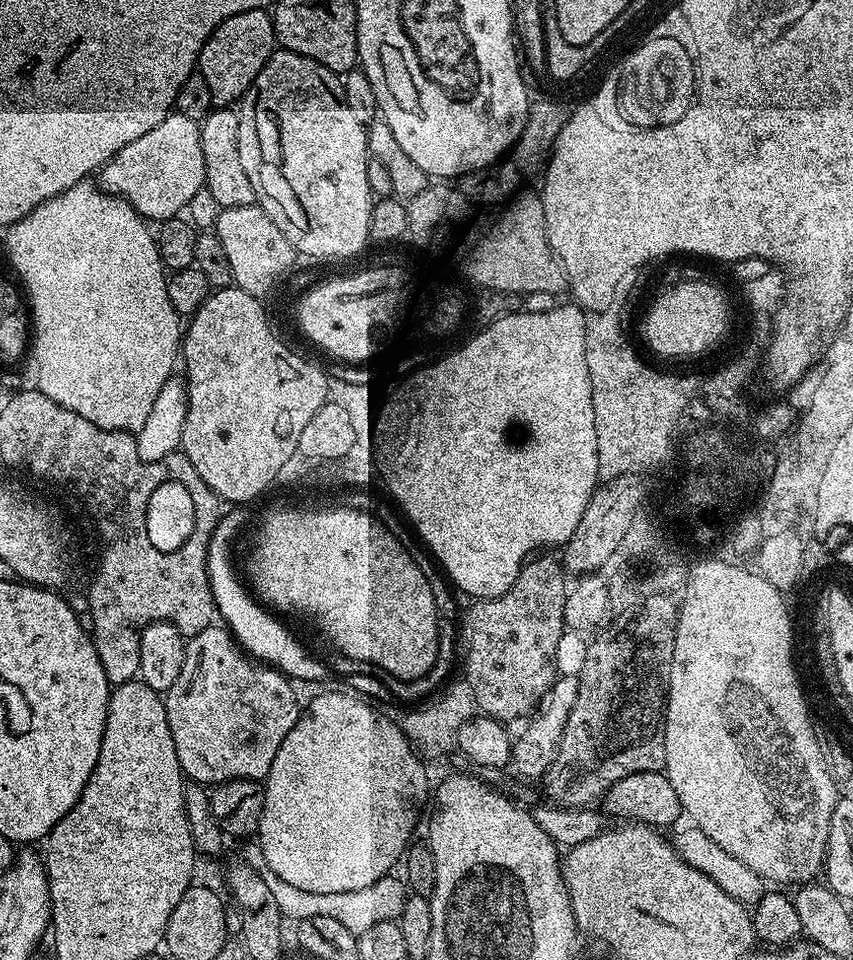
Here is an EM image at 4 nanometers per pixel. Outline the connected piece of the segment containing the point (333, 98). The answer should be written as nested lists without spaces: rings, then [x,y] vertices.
[[[277,50],[272,57],[262,66],[258,78],[248,88],[244,99],[239,101],[238,111],[240,121],[238,122],[238,158],[242,158],[242,166],[246,169],[246,178],[250,178],[250,186],[254,186],[256,204],[266,213],[286,234],[286,238],[296,249],[301,257],[313,256],[316,260],[348,260],[351,256],[358,257],[368,247],[365,228],[368,223],[369,196],[368,183],[365,180],[365,169],[368,166],[368,130],[366,125],[358,122],[356,115],[346,106],[346,94],[344,93],[343,79],[337,73],[331,72],[326,66],[314,62],[314,58],[306,58],[297,52]]]

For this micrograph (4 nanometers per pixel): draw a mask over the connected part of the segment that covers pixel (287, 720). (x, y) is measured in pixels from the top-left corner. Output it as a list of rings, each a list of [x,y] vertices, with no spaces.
[[[219,623],[194,634],[185,643],[182,670],[163,702],[181,772],[189,781],[205,786],[217,786],[234,779],[262,782],[268,777],[270,766],[274,766],[278,746],[282,746],[286,734],[294,730],[302,711],[291,690],[291,679],[249,656],[228,628]]]

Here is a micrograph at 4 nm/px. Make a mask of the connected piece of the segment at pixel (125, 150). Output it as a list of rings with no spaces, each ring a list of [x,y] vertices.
[[[169,112],[154,130],[142,134],[142,138],[134,138],[130,146],[122,146],[114,158],[105,162],[98,173],[98,187],[111,196],[122,197],[145,221],[179,217],[187,209],[190,198],[204,187],[199,123],[181,112]]]

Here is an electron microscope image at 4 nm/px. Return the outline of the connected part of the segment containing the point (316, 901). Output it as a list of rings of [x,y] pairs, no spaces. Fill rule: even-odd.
[[[259,843],[245,844],[248,845],[244,848],[243,863],[249,864],[262,878],[262,882],[266,882],[266,887],[270,889],[270,895],[274,897],[274,902],[285,921],[299,922],[313,917],[334,918],[335,921],[342,922],[346,929],[356,936],[361,936],[363,932],[370,930],[370,926],[378,922],[390,922],[395,918],[396,913],[401,913],[402,906],[406,906],[410,895],[405,881],[396,874],[378,878],[378,882],[370,886],[362,886],[362,890],[350,890],[342,894],[314,894],[310,890],[301,890],[298,886],[285,882],[283,878],[278,878],[278,874],[270,870],[270,862],[266,862],[266,854],[262,854]]]

